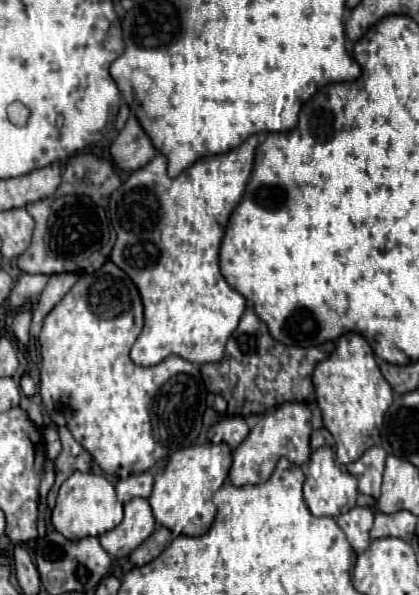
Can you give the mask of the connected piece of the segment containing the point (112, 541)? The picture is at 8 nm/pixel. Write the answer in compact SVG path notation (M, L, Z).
M133 498L125 504L125 518L123 522L101 534L99 542L113 558L129 556L143 540L147 540L155 530L155 518L145 498Z

